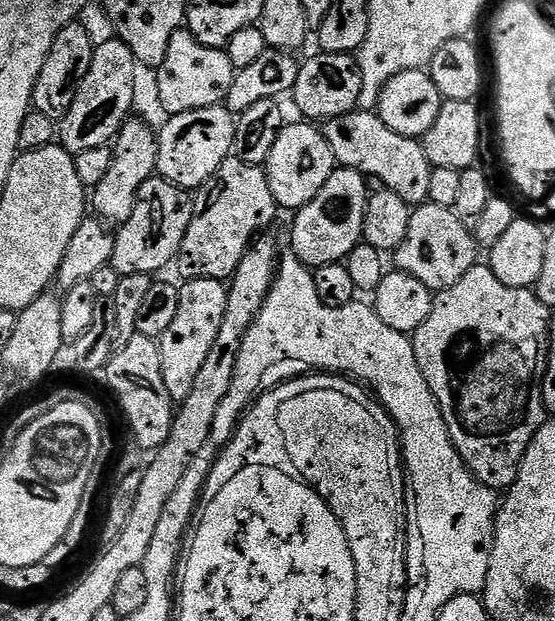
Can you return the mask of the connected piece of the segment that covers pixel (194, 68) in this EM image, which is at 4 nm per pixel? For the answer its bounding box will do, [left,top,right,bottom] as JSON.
[157,30,237,116]

